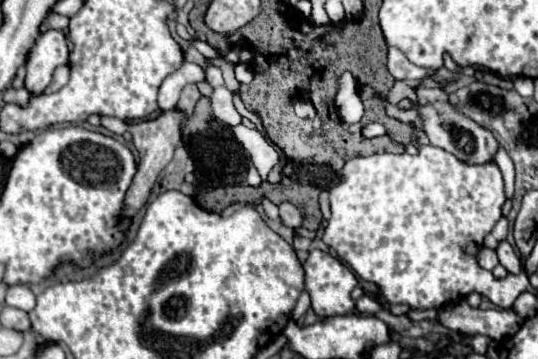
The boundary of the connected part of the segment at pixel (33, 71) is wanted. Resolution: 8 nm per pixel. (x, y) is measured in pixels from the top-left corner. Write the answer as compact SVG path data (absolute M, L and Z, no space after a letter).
M60 30L44 32L28 54L24 86L32 94L42 94L52 80L52 72L58 66L68 64L68 44Z

